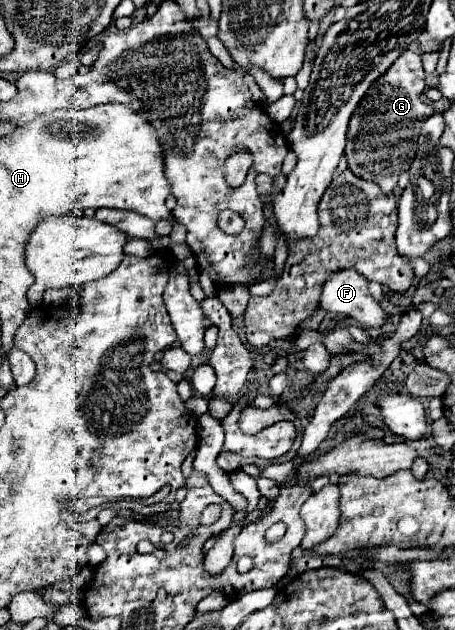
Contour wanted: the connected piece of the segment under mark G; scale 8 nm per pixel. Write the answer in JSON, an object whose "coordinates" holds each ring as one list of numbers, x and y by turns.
{"coordinates":[[408,50,394,62,394,66,390,66,386,76,380,76,378,82,374,82,374,88,366,92,362,104,358,104,354,116,350,118,346,136,348,168,358,178,378,184,382,192,392,192,398,176,410,168,420,126,434,114,434,108,422,100,424,88,422,58,418,52]]}

